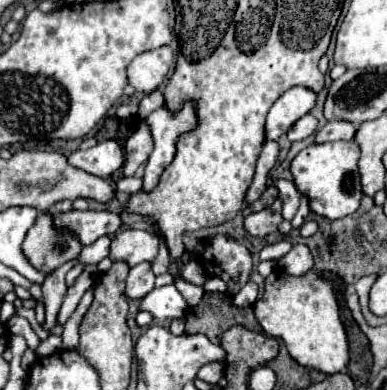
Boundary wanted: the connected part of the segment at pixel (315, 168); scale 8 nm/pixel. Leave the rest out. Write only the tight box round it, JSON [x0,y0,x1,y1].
[290,140,362,220]

